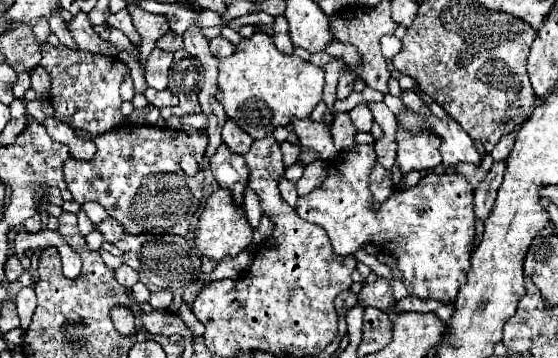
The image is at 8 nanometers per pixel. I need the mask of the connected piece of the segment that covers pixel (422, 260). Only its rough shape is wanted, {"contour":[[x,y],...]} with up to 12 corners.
{"contour":[[356,145],[298,197],[334,253],[390,249],[410,295],[454,303],[470,269],[472,185],[432,173],[374,213]]}

